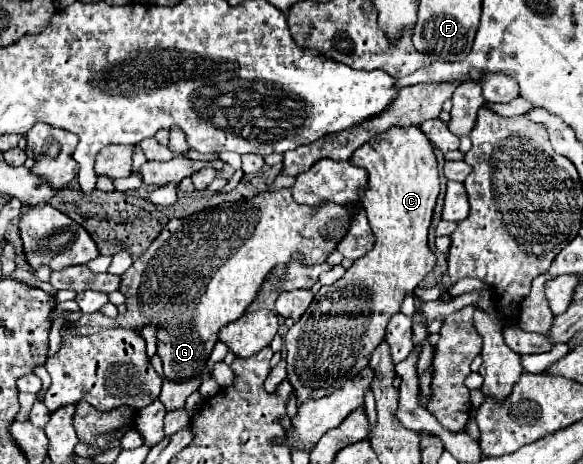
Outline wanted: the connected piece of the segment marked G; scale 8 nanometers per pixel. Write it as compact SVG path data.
M290 188L260 192L250 200L226 202L216 208L198 212L186 220L170 220L150 248L134 260L134 264L122 274L120 292L126 296L126 314L108 318L100 312L86 314L80 320L68 324L72 334L94 334L106 328L132 328L144 326L156 328L156 352L164 362L164 374L168 380L186 380L204 372L208 356L218 342L218 332L228 322L238 320L248 304L256 298L264 278L276 264L286 264L294 252L304 256L304 264L326 262L336 244L348 232L354 210L334 202L322 202L320 206L302 206L292 198Z

